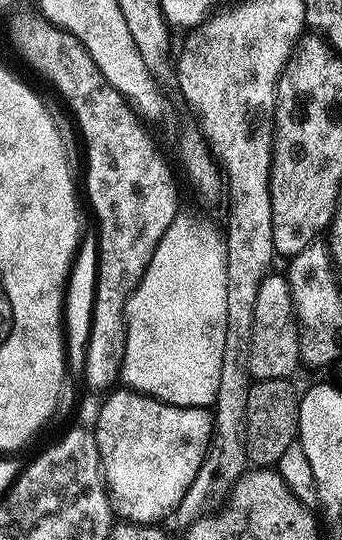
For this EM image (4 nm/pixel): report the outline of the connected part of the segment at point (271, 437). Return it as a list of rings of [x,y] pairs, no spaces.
[[[261,378],[252,381],[245,412],[247,461],[255,468],[271,468],[279,463],[285,448],[296,445],[299,436],[300,391],[286,378]]]

